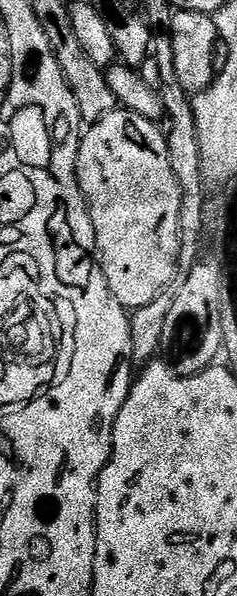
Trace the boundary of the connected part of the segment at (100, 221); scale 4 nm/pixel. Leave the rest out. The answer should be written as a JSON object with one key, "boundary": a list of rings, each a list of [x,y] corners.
{"boundary":[[[117,110],[106,114],[106,118],[102,118],[96,124],[91,125],[80,137],[80,149],[78,150],[78,158],[76,159],[76,180],[80,184],[80,193],[84,196],[84,200],[88,203],[88,213],[92,219],[94,226],[94,234],[96,235],[95,255],[98,257],[98,263],[104,272],[106,282],[110,286],[110,294],[114,294],[114,298],[118,298],[118,302],[126,310],[135,310],[146,306],[149,302],[154,302],[154,298],[158,298],[158,294],[162,294],[169,287],[168,283],[175,278],[178,273],[178,263],[180,259],[180,191],[178,190],[178,182],[174,178],[174,170],[170,170],[170,154],[168,153],[168,141],[165,133],[160,132],[153,121],[142,118],[133,112],[125,112]]]}

